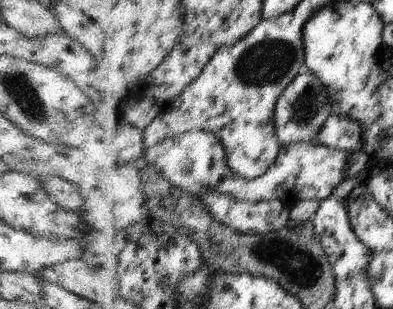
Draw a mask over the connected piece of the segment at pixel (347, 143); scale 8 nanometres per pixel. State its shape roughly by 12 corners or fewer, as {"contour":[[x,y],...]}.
{"contour":[[348,115],[330,116],[319,141],[339,151],[362,150],[362,127]]}

